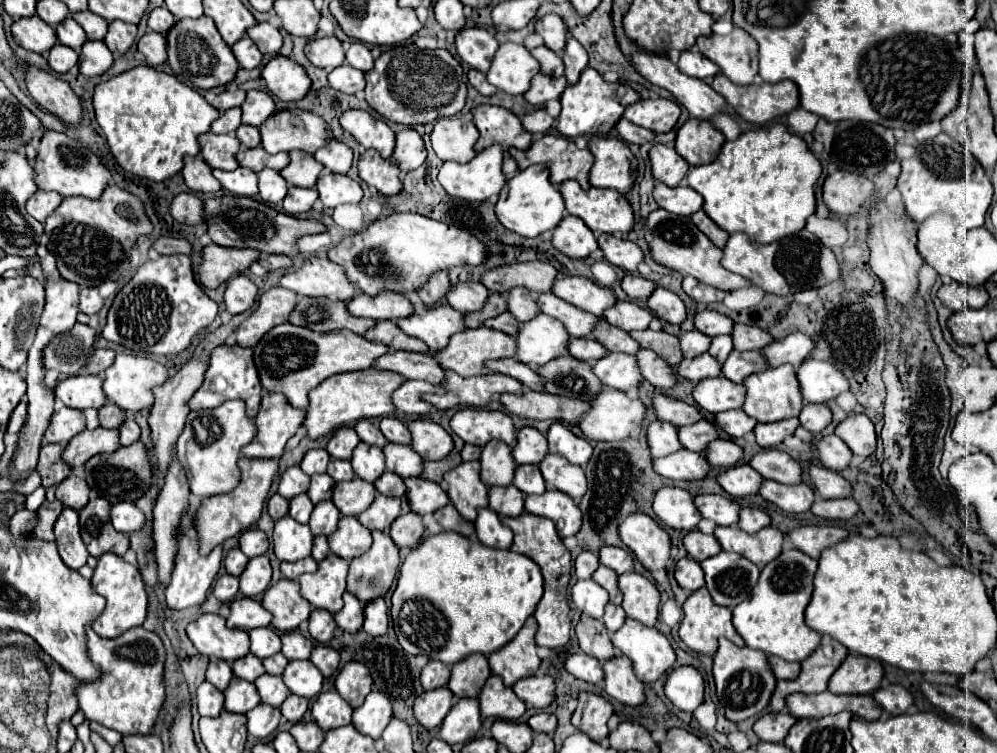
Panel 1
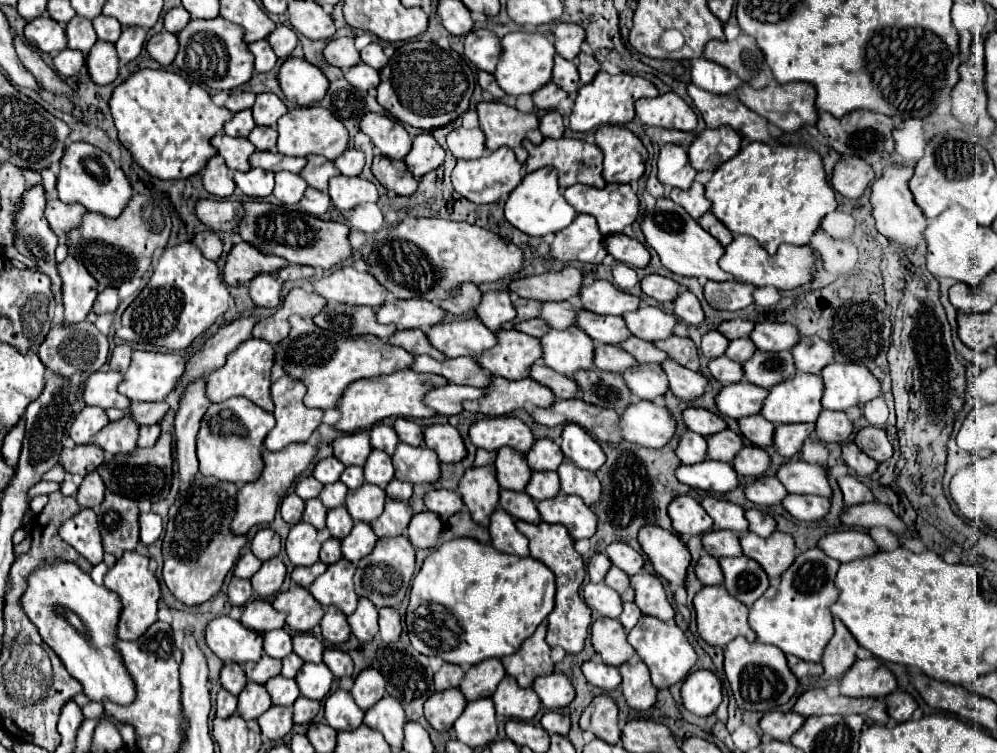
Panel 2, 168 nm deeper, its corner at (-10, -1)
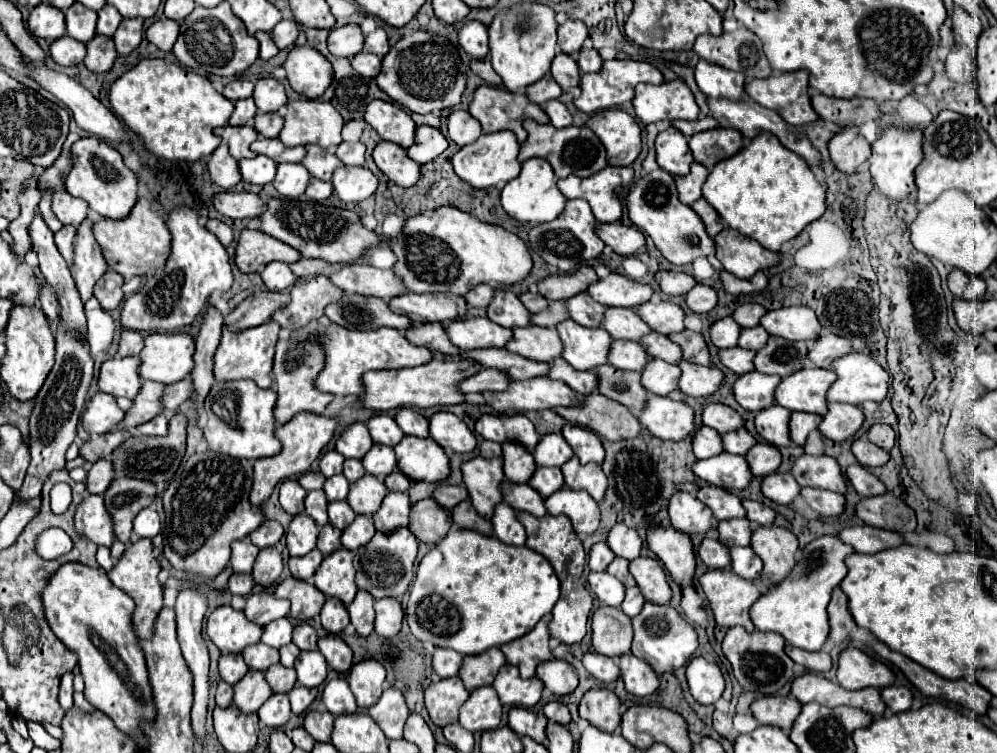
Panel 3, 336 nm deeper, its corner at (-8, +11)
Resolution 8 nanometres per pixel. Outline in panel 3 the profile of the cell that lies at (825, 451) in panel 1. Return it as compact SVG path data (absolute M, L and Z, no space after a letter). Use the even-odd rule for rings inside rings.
M857 438L853 442L853 454L857 456L859 464L869 468L869 466L883 466L889 462L889 452L885 452L883 448L871 444L867 438Z

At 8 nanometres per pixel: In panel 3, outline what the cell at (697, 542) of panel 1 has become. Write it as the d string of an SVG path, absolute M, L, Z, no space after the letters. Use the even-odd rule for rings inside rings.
M735 518L735 520L725 520L719 522L719 540L725 546L749 546L751 542L751 528L747 518Z

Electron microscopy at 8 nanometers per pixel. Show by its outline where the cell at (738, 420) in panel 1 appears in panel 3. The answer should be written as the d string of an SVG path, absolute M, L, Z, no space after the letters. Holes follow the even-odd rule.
M771 406L771 408L757 412L755 414L755 428L757 428L759 436L765 438L765 442L769 442L777 448L791 444L787 410L781 406Z

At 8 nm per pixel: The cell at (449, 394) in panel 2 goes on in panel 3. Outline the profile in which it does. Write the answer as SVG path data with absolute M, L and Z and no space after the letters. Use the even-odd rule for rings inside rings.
M485 368L479 374L463 380L459 384L463 394L469 392L499 392L509 386L509 376L505 372L497 372L497 368Z

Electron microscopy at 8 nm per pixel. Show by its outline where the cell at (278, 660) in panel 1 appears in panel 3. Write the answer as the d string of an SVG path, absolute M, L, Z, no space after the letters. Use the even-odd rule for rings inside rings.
M287 644L279 652L281 652L281 664L287 666L287 668L293 668L293 662L297 660L297 656L299 656L301 650L295 644Z

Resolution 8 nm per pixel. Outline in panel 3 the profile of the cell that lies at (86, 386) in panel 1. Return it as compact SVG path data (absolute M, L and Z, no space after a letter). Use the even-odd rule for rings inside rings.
M111 358L103 362L99 374L99 390L131 398L141 390L141 376L137 376L137 368L141 366L141 358Z

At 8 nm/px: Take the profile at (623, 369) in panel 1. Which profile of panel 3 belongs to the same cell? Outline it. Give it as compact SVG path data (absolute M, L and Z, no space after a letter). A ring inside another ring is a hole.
M653 358L641 372L641 384L647 388L647 392L659 396L669 396L673 390L677 390L679 378L681 378L681 368L675 364L667 364L659 358Z

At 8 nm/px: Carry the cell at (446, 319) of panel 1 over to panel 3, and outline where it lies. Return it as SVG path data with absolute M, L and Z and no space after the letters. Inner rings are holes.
M489 318L455 320L447 326L447 334L461 350L477 348L505 348L511 340L513 330L493 324Z

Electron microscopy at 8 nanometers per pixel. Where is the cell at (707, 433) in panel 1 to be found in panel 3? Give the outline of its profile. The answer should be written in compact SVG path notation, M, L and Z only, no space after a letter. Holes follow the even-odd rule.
M741 428L741 430L737 430L737 432L723 434L723 446L725 446L725 452L745 456L745 454L749 452L749 448L753 448L753 444L757 444L757 440L755 440L745 428Z

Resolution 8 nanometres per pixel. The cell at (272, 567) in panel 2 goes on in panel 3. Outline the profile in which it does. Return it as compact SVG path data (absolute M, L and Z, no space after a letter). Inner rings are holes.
M269 546L269 548L259 552L251 576L253 576L255 584L259 584L263 588L269 588L269 586L273 586L279 580L281 572L283 572L281 552L275 546Z

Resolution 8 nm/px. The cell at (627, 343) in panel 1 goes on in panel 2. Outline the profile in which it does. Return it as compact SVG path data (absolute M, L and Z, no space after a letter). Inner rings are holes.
M629 336L623 344L619 344L623 350L627 350L629 354L635 356L637 362L657 362L661 364L663 360L667 360L667 354L659 348L653 346L653 342L645 342L645 340L639 340L635 336Z

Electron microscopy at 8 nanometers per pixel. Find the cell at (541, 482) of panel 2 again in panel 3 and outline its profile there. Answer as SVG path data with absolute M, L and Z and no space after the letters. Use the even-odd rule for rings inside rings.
M537 468L533 478L529 480L529 486L537 490L543 498L549 498L553 492L563 488L563 474L559 468Z

